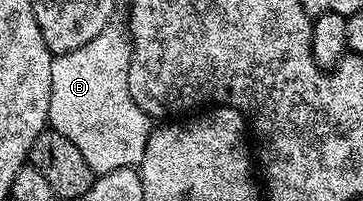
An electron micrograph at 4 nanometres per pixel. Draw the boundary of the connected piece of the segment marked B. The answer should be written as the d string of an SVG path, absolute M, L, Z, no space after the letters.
M115 16L106 28L86 42L80 49L71 50L52 58L52 88L48 124L54 131L72 141L81 152L81 157L97 175L113 169L138 166L144 157L145 145L153 126L144 106L135 98L131 84L131 46L126 20Z

